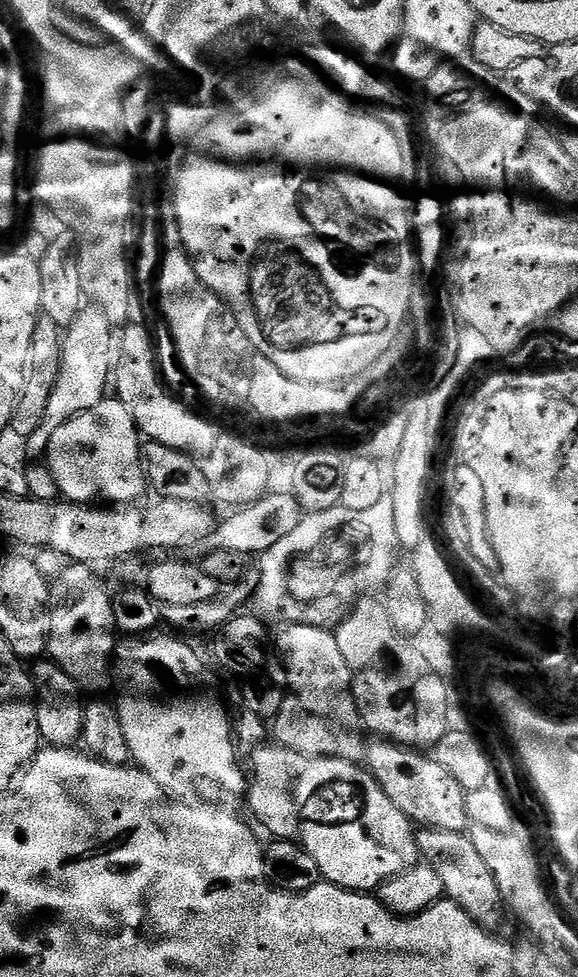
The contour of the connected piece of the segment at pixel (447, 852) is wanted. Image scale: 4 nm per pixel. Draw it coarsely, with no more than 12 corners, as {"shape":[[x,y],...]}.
{"shape":[[421,827],[420,860],[482,927],[506,903],[469,833]]}

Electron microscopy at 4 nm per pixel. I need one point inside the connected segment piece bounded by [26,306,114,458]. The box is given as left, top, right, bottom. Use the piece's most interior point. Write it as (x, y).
(88, 356)

